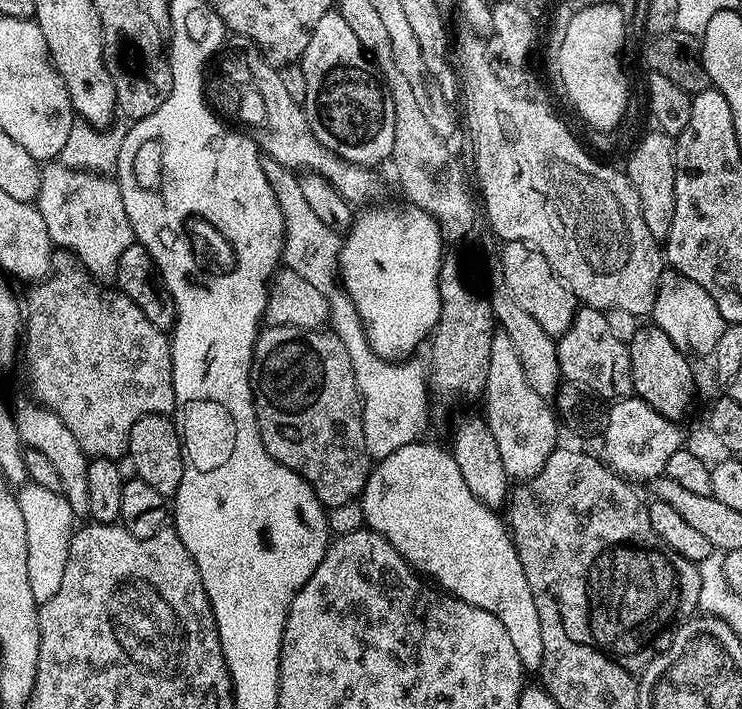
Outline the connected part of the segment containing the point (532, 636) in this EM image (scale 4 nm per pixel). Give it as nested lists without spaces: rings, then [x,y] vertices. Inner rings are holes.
[[[424,443],[407,444],[402,446],[402,450],[394,450],[394,454],[379,461],[369,471],[362,493],[367,527],[385,536],[417,573],[423,574],[429,581],[437,580],[432,582],[445,593],[497,616],[502,626],[506,626],[506,634],[510,634],[514,650],[518,650],[525,673],[539,673],[542,666],[542,626],[538,622],[536,600],[522,570],[511,531],[505,521],[503,524],[496,517],[499,515],[493,509],[487,508],[481,500],[474,498],[474,494],[470,494],[470,486],[466,486],[466,478],[462,478],[462,470],[458,470],[458,462],[451,451],[447,447]]]

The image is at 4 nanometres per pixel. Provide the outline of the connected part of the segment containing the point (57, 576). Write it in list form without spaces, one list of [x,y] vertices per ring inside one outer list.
[[[29,483],[24,490],[24,494],[19,495],[18,503],[22,510],[22,518],[26,522],[28,577],[37,605],[48,604],[54,598],[54,594],[58,594],[58,586],[62,586],[62,574],[68,561],[68,547],[74,535],[74,513],[68,505],[68,499],[61,493],[50,492],[34,483]]]

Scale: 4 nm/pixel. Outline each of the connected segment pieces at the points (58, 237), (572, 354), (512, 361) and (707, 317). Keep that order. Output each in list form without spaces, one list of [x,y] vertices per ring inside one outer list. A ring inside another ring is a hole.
[[[52,162],[40,173],[40,193],[34,202],[46,222],[53,245],[75,256],[97,278],[115,277],[125,259],[124,251],[134,244],[132,223],[126,214],[120,185],[115,179],[104,179],[108,178],[89,178]]]
[[[581,307],[570,330],[556,340],[556,349],[560,374],[565,381],[583,386],[593,396],[599,396],[605,402],[615,402],[633,395],[627,343],[619,341],[613,335],[610,323],[601,309]]]
[[[497,331],[490,342],[490,374],[484,387],[482,397],[486,419],[490,430],[494,434],[494,442],[498,442],[498,454],[502,454],[502,466],[506,466],[506,474],[516,482],[527,482],[542,470],[546,458],[558,446],[556,440],[556,424],[558,416],[555,411],[548,409],[549,401],[545,397],[534,394],[530,390],[530,382],[526,382],[526,374],[522,374],[522,362],[518,362],[518,350],[514,350],[513,343],[503,331]]]
[[[675,270],[665,271],[660,277],[660,285],[656,287],[656,301],[650,313],[655,327],[658,327],[668,335],[670,342],[681,350],[693,348],[696,352],[715,353],[718,346],[718,338],[722,338],[726,321],[718,310],[714,298],[698,286],[690,278],[686,278],[681,272]]]

